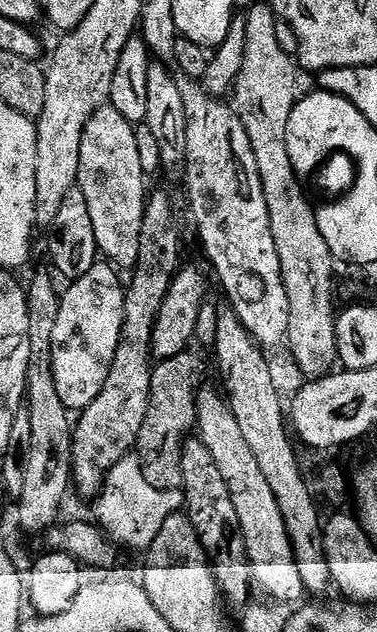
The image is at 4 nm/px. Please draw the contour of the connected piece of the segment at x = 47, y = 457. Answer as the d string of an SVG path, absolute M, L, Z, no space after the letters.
M53 274L38 275L26 287L28 305L28 337L30 356L26 374L25 402L32 417L32 445L28 448L28 470L24 473L24 493L16 501L18 519L22 527L41 536L59 522L66 490L72 487L72 415L67 411L56 389L56 377L52 373L52 333L56 330L56 317L60 313L59 288L54 288Z

